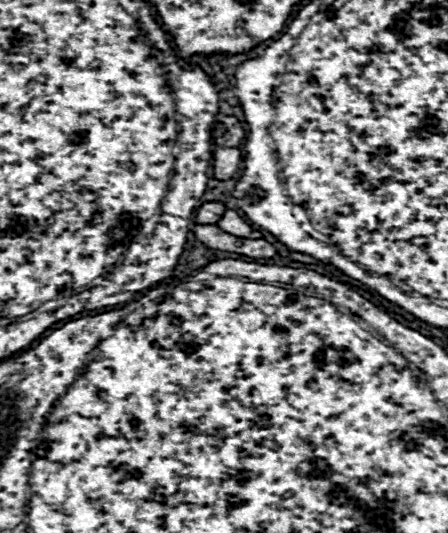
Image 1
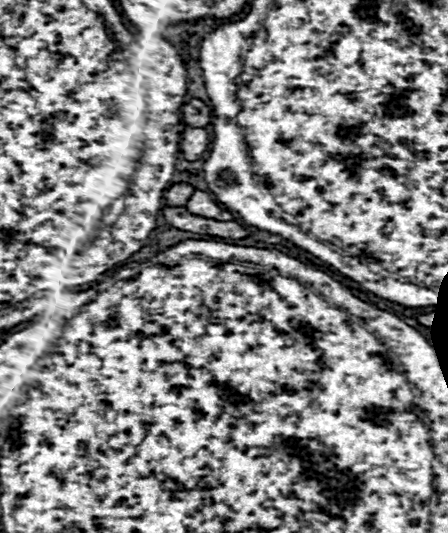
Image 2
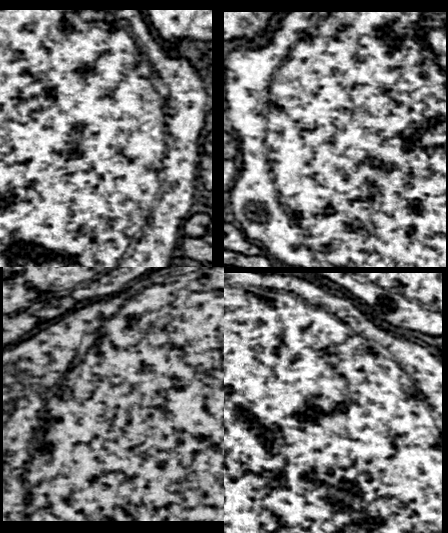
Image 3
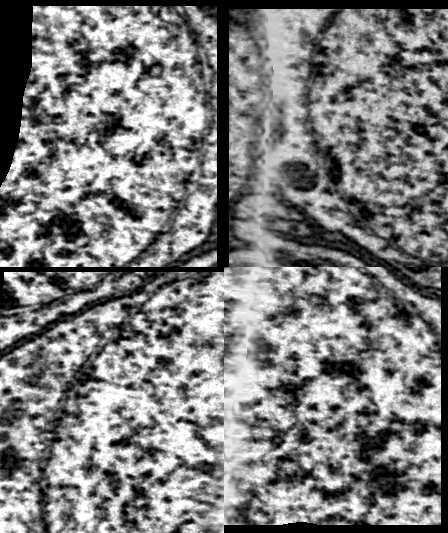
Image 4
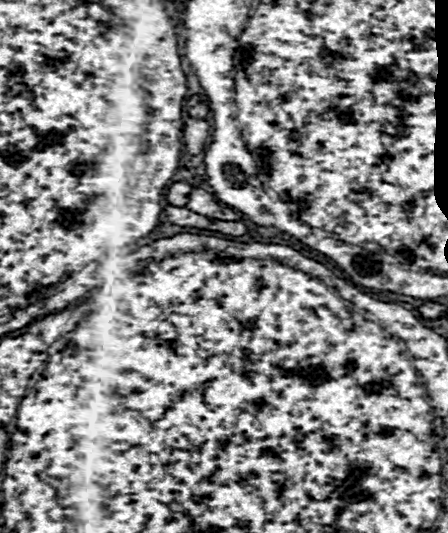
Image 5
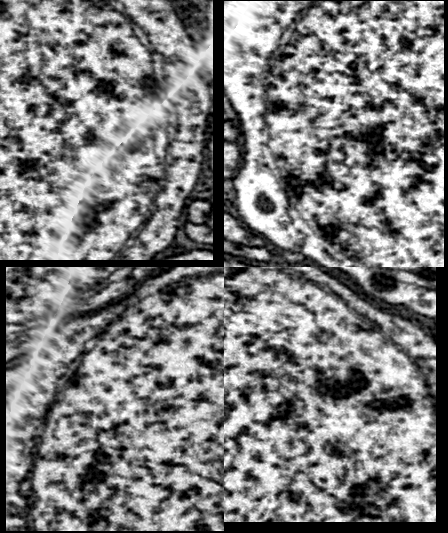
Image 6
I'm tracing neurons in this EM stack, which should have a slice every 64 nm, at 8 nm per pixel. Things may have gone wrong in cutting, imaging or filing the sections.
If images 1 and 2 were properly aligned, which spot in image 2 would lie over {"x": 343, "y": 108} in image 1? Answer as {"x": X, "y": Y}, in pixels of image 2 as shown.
{"x": 312, "y": 87}

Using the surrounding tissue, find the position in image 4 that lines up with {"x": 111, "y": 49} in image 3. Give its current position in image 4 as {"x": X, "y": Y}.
{"x": 156, "y": 23}

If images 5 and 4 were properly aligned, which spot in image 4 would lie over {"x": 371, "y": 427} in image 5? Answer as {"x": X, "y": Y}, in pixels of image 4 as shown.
{"x": 407, "y": 422}

